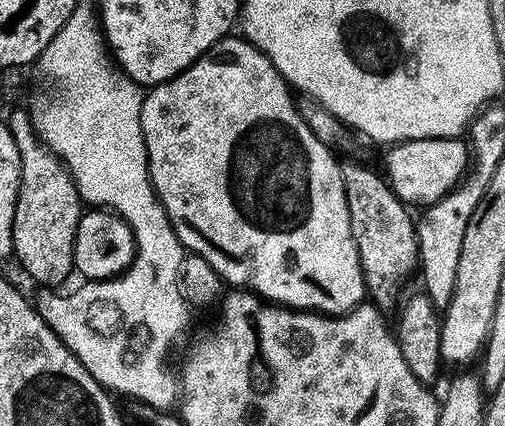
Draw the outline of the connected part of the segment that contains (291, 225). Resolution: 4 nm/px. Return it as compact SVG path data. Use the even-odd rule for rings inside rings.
M226 37L220 39L206 55L195 60L186 71L179 73L173 79L168 79L162 83L156 83L155 86L148 88L148 90L144 92L141 101L141 123L143 141L146 142L146 157L149 159L149 177L150 181L153 183L153 191L163 205L163 209L167 213L167 217L173 226L173 231L179 237L182 248L184 248L186 252L193 252L199 257L203 257L203 260L207 261L207 264L214 270L214 273L219 275L226 284L233 283L229 285L232 285L237 289L251 291L254 295L260 295L262 299L270 303L276 303L282 307L292 307L294 311L316 311L328 316L345 315L363 302L367 295L367 288L365 286L365 275L361 272L359 253L355 249L355 241L351 237L351 221L349 220L349 214L347 213L346 191L344 189L344 183L341 180L338 158L335 159L333 157L334 152L328 144L323 143L315 133L311 132L311 129L307 126L307 121L303 121L303 117L299 117L294 92L291 90L289 84L286 83L283 76L277 72L273 62L270 61L258 47L253 46L248 39L244 37L238 37L238 39L233 38L234 37ZM292 135L301 135L301 155L297 151L289 151L288 143L289 138L291 138Z

